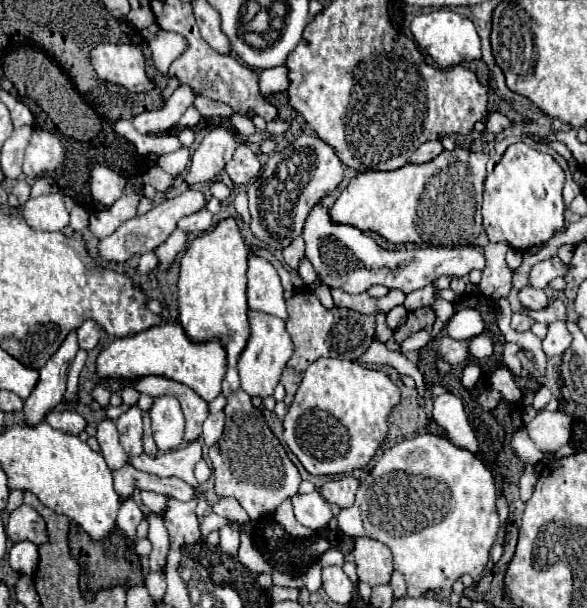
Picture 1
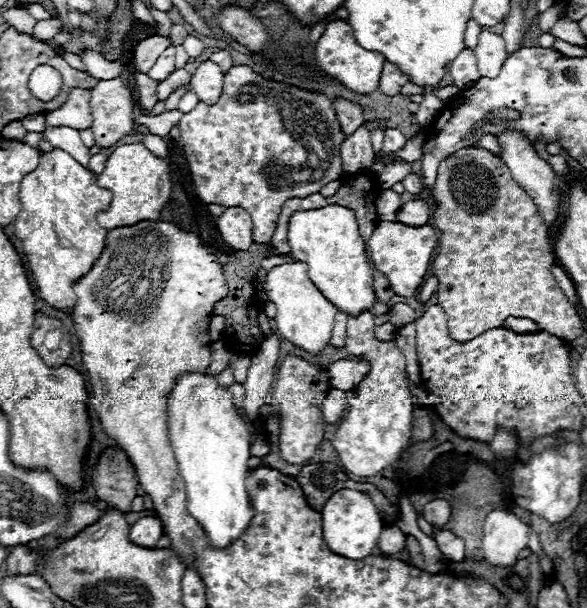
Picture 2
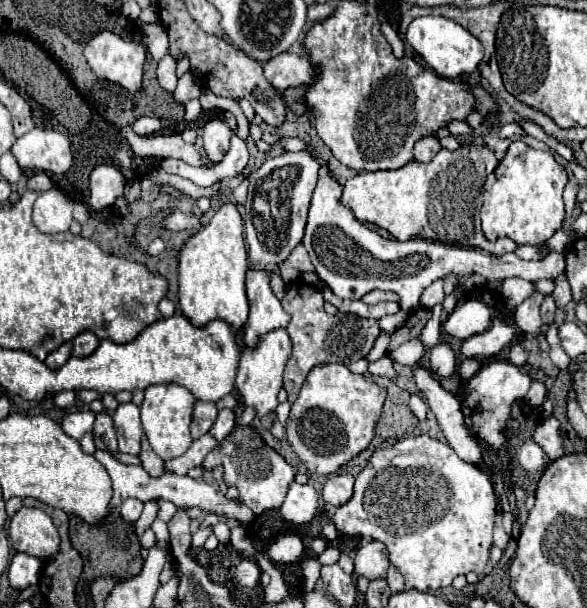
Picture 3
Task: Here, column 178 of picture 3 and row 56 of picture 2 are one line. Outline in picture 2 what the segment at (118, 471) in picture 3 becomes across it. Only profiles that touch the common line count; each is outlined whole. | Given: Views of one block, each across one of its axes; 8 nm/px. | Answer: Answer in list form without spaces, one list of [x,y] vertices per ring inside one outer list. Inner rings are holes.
[[[488,30],[480,32],[478,46],[474,48],[474,56],[478,60],[480,76],[498,76],[504,60],[508,58],[504,38]]]

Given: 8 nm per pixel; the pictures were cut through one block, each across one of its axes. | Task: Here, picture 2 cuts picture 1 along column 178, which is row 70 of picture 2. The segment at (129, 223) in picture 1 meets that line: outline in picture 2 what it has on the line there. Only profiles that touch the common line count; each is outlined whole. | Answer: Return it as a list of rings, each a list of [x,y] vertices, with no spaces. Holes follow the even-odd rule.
[[[202,62],[196,72],[192,74],[190,86],[196,92],[200,102],[206,104],[216,104],[222,92],[222,84],[224,84],[224,74],[220,72],[220,68],[214,62]]]

